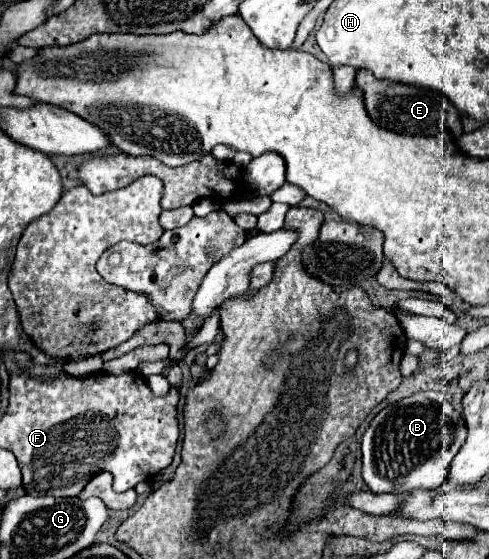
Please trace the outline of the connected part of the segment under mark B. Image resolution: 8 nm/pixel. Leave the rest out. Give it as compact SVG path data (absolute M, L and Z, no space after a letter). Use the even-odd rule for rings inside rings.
M434 391L414 393L398 403L382 409L366 429L362 437L362 477L372 493L412 493L416 489L440 487L448 475L454 455L460 451L466 439L466 425L462 415L450 403L436 403Z

